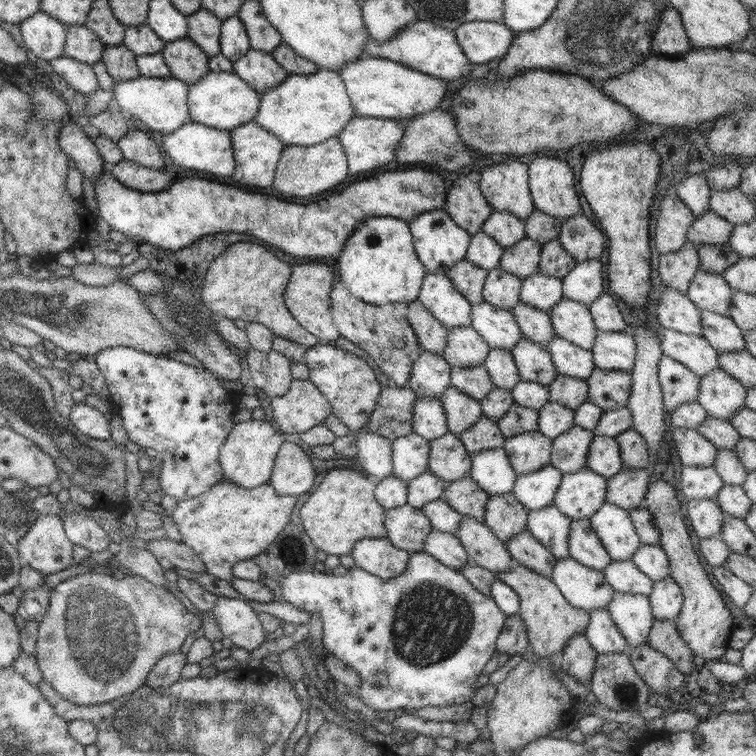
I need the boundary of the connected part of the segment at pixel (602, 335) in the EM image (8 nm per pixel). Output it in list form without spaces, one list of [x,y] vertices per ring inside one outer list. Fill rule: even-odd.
[[[599,330],[591,349],[594,365],[602,370],[631,371],[636,361],[636,348],[636,340],[628,330]]]

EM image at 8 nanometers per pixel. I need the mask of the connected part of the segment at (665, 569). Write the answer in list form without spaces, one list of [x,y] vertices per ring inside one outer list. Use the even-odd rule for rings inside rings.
[[[641,543],[631,560],[640,571],[658,582],[670,575],[669,558],[659,544],[648,545]]]

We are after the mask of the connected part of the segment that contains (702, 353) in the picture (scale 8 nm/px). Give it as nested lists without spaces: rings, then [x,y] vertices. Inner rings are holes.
[[[665,329],[663,333],[663,355],[674,358],[700,378],[720,367],[719,353],[703,336],[684,334],[672,329]]]

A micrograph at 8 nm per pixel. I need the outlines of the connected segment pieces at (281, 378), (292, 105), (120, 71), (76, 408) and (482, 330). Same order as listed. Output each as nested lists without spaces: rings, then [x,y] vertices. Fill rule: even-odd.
[[[249,350],[244,357],[248,361],[251,384],[263,390],[270,398],[286,394],[291,387],[291,360],[272,350],[262,353]]]
[[[320,69],[314,74],[289,74],[286,80],[278,86],[270,87],[262,92],[260,109],[254,117],[254,121],[258,126],[262,126],[264,130],[272,132],[284,145],[312,146],[340,135],[342,129],[348,125],[348,121],[355,116],[356,110],[352,106],[345,82],[340,78],[340,74],[333,70]]]
[[[107,45],[104,49],[103,57],[100,63],[107,69],[106,74],[115,81],[126,81],[140,76],[137,65],[137,57],[127,46],[122,45]]]
[[[74,403],[69,419],[75,427],[86,436],[98,439],[110,439],[110,419],[98,409],[86,403]]]
[[[484,300],[472,305],[471,327],[487,342],[490,350],[511,350],[523,337],[510,309],[496,308]]]

